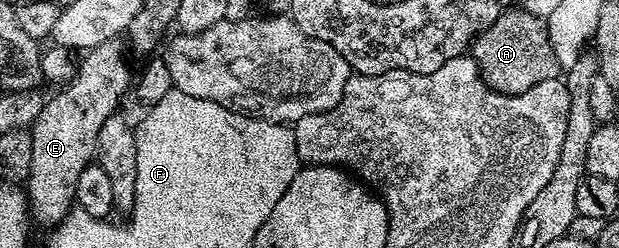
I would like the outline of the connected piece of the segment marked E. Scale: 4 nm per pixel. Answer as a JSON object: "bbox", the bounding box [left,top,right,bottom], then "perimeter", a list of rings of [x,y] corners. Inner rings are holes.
{"bbox":[25,38,133,228],"perimeter":[[[119,38],[105,40],[82,55],[73,80],[62,87],[60,94],[48,97],[41,108],[41,116],[31,127],[33,158],[25,179],[25,193],[29,214],[46,228],[54,228],[71,213],[76,205],[77,180],[85,167],[92,165],[97,148],[97,132],[101,124],[120,109],[119,101],[133,82],[127,67],[128,55]]]}

